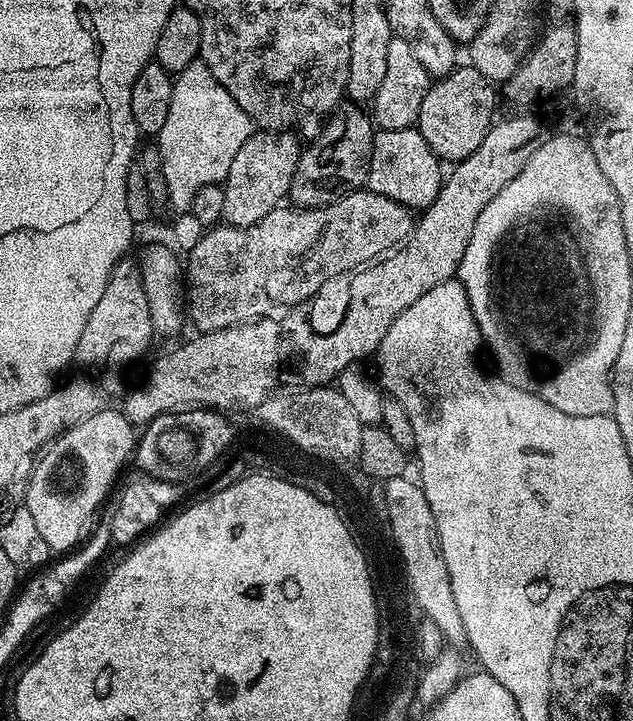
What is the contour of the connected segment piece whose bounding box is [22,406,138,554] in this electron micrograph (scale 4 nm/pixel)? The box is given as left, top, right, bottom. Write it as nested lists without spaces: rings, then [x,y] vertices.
[[[104,406],[100,411],[90,414],[90,418],[67,428],[41,451],[32,468],[32,476],[28,479],[28,489],[24,492],[22,504],[30,510],[38,531],[42,533],[42,538],[46,538],[46,546],[50,546],[53,553],[67,553],[88,539],[97,523],[98,513],[105,507],[118,477],[125,471],[124,463],[133,459],[137,439],[137,429],[124,417],[123,411],[116,409],[115,412]]]

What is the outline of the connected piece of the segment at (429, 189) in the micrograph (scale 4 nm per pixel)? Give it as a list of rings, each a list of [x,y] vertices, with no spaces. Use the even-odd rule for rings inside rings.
[[[415,127],[380,130],[372,137],[366,188],[373,196],[390,198],[409,210],[423,210],[436,201],[442,183],[442,161]]]

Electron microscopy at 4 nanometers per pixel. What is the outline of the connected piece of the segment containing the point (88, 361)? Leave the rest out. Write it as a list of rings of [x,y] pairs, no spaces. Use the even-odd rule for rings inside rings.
[[[132,258],[119,260],[110,274],[110,282],[106,282],[106,290],[102,290],[102,298],[98,298],[98,306],[90,313],[82,338],[78,338],[75,363],[88,368],[124,368],[151,346],[152,338],[154,331],[141,265]]]

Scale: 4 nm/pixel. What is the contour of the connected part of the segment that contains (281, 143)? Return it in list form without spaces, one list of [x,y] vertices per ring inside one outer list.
[[[253,131],[252,136],[242,142],[242,150],[234,154],[234,162],[230,162],[230,174],[222,184],[223,223],[234,227],[248,227],[270,214],[270,210],[281,207],[291,190],[301,151],[301,141],[291,131],[275,132],[273,136]]]

